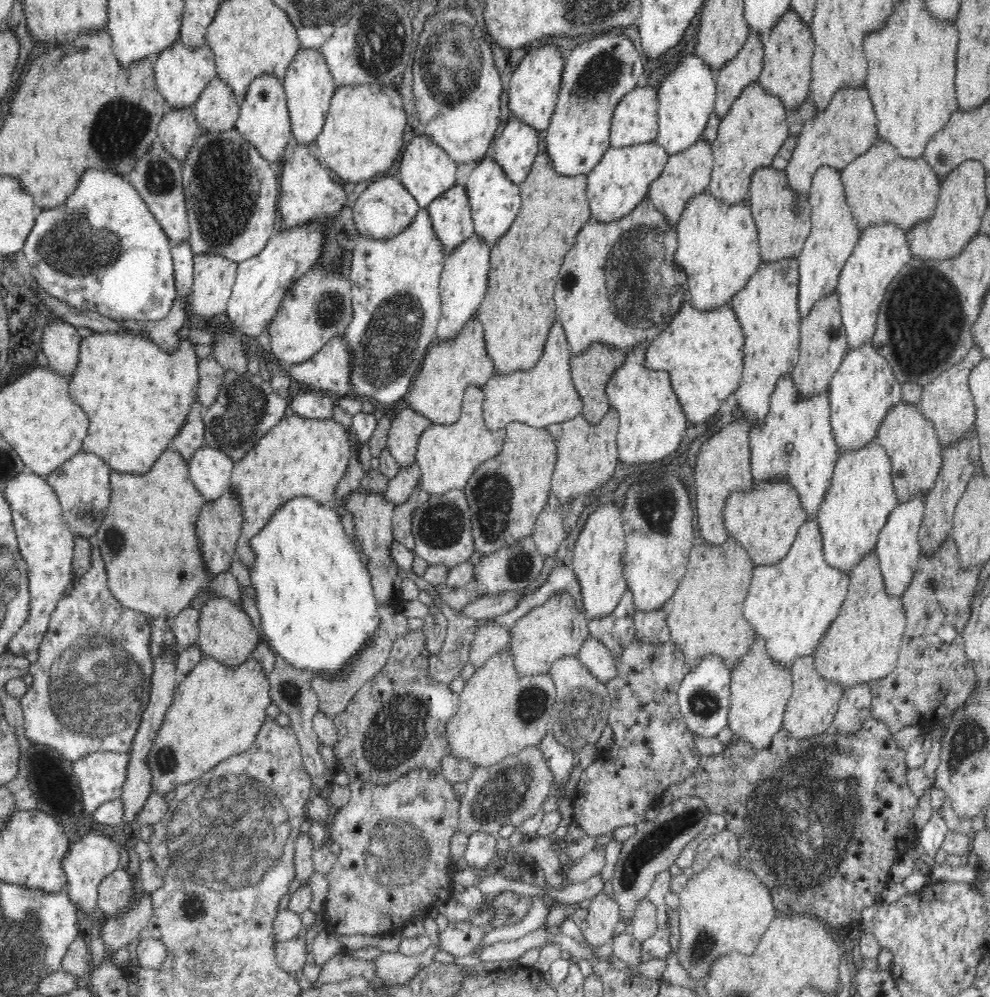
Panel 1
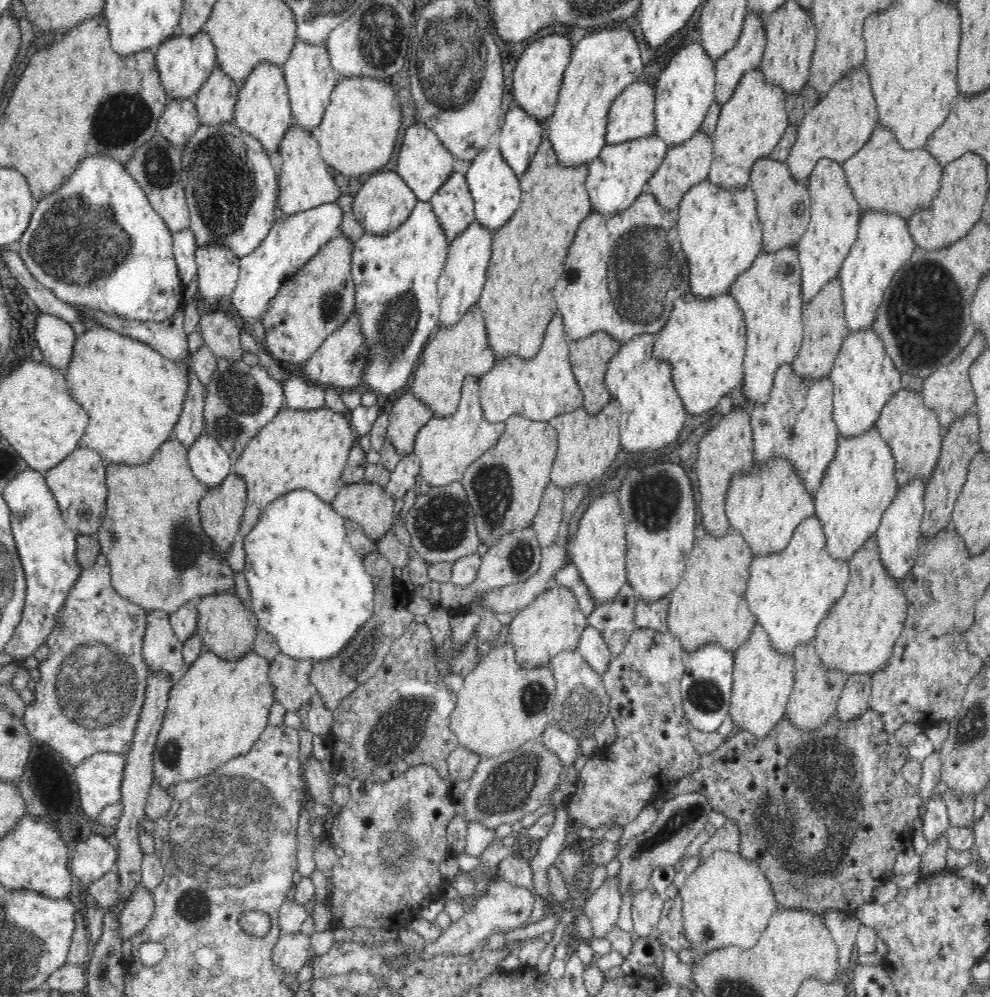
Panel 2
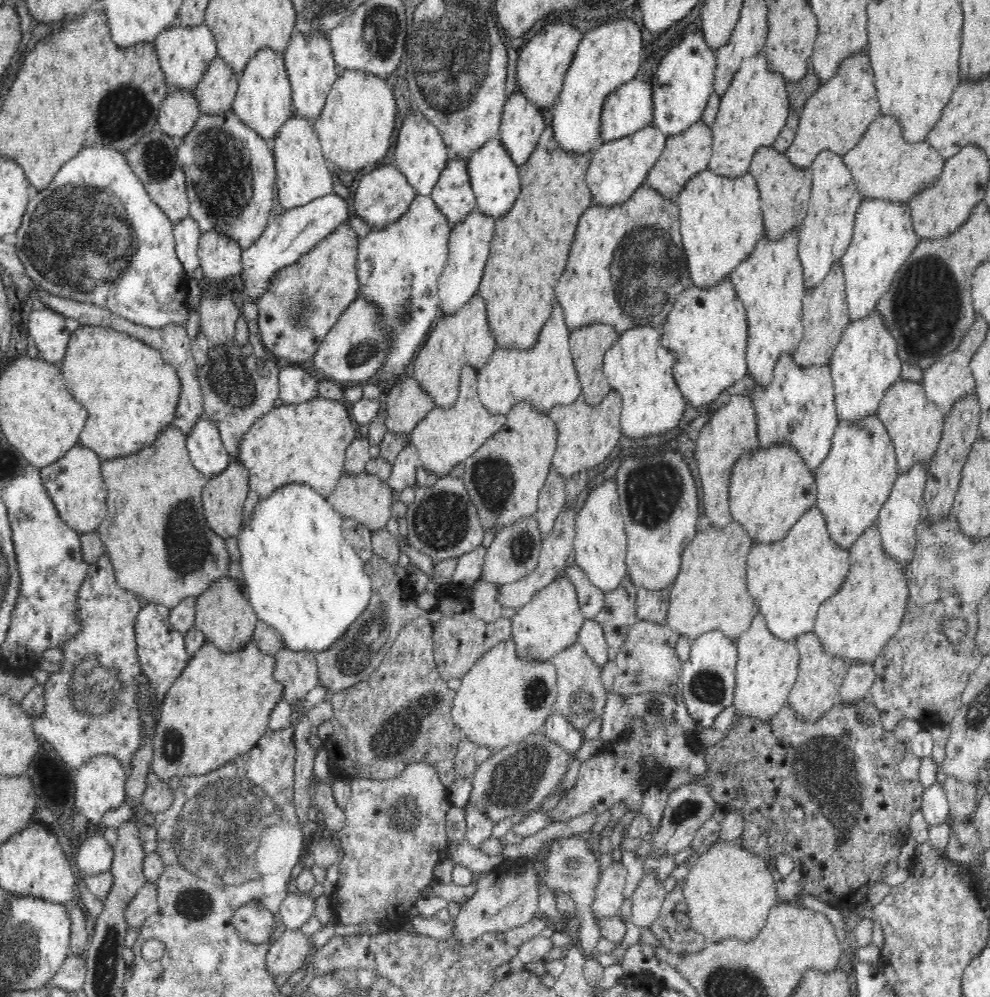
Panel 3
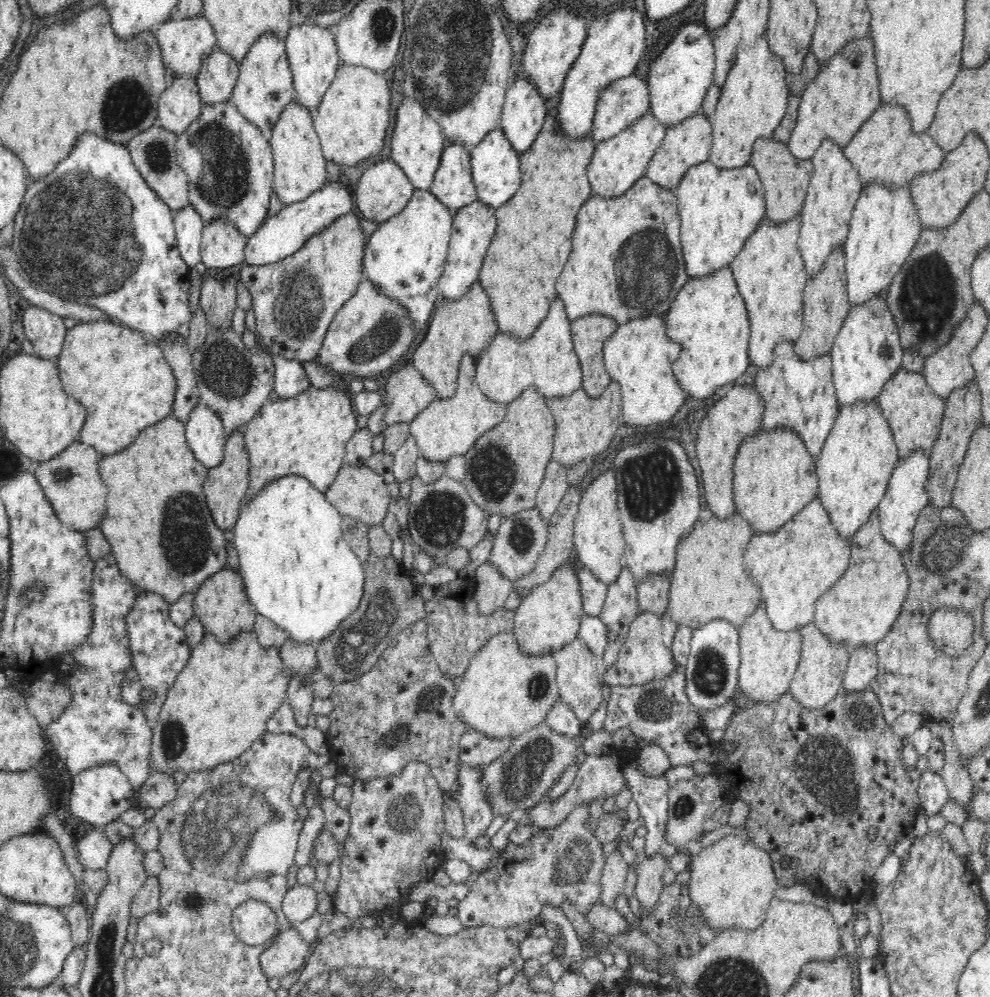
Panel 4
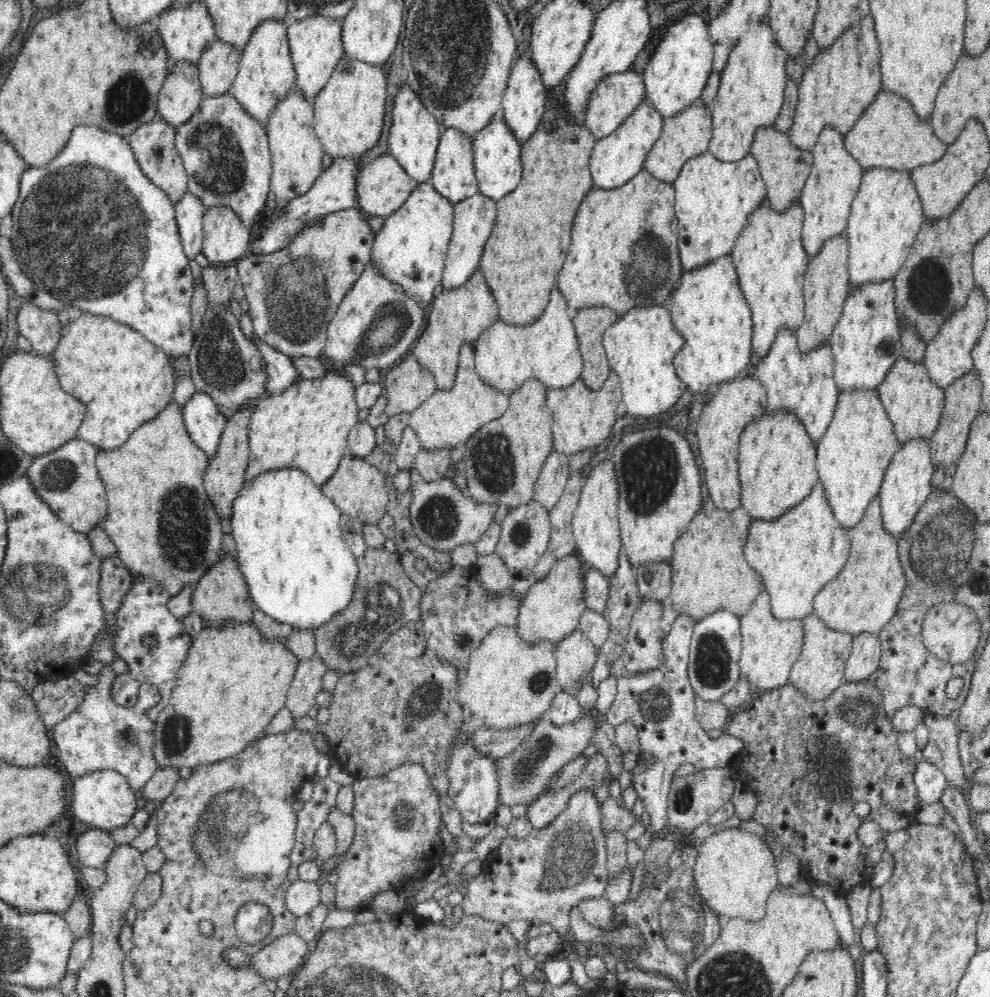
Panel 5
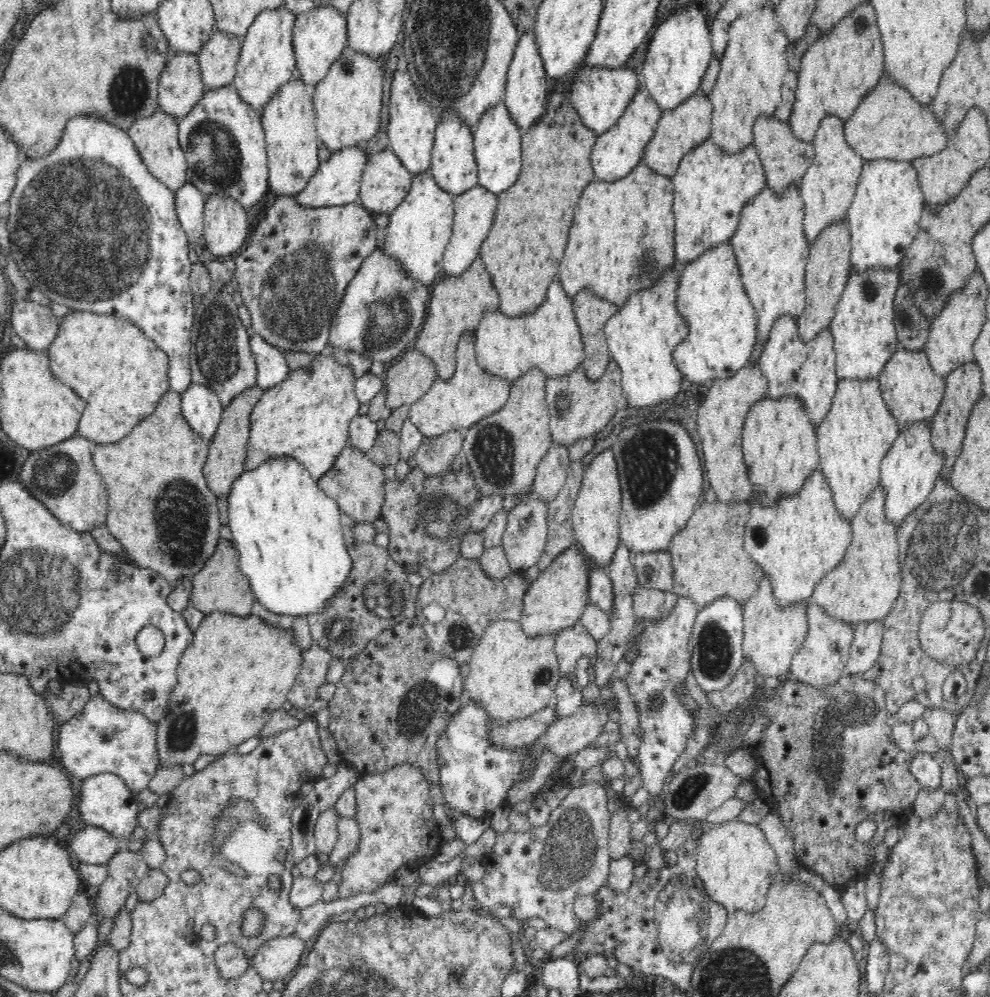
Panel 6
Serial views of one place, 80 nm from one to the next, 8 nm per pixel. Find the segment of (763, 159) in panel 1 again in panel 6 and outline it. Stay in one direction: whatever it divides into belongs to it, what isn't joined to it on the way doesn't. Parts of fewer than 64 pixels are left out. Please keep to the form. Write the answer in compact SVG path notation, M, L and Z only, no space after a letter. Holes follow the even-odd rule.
M768 2L758 12L740 14L728 28L728 46L724 48L720 58L720 72L708 96L713 106L711 141L726 154L740 152L748 144L753 144L753 126L758 116L775 116L776 106L780 104L782 78L788 70L786 52L789 40L776 22L771 7L771 2Z

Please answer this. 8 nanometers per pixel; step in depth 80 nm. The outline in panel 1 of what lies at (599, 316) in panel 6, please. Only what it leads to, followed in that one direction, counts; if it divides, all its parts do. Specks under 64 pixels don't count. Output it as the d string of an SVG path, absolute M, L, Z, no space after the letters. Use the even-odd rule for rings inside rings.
M600 343L591 345L586 353L571 356L571 377L575 389L578 391L581 401L583 402L581 415L590 424L598 424L598 422L606 416L606 413L610 408L606 386L608 384L608 380L612 378L614 370L616 370L616 368L620 368L620 366L624 364L624 360L626 360L626 354L622 353L620 349L606 347L606 345L602 345Z

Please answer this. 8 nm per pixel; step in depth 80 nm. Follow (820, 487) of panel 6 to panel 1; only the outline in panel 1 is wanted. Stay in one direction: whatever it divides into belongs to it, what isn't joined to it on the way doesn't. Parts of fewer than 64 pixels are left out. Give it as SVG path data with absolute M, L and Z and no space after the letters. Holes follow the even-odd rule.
M815 520L798 528L790 554L774 566L754 568L750 592L744 600L744 618L764 638L768 654L779 666L790 668L798 656L810 656L836 620L846 598L849 574L836 572L824 562L822 536Z

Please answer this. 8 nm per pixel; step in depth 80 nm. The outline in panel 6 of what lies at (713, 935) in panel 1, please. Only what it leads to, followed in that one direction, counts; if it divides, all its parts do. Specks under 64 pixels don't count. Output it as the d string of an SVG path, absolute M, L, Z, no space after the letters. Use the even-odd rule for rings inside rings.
M734 819L712 825L709 832L699 833L697 843L697 878L710 899L727 911L758 912L764 908L768 890L778 874L776 852L758 825Z

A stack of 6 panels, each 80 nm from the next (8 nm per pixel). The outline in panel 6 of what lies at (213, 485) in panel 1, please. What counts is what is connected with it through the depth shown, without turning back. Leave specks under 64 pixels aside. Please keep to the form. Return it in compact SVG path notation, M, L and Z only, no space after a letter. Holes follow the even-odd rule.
M192 382L181 393L181 413L190 428L208 443L218 430L222 412L223 406L219 396L203 384Z

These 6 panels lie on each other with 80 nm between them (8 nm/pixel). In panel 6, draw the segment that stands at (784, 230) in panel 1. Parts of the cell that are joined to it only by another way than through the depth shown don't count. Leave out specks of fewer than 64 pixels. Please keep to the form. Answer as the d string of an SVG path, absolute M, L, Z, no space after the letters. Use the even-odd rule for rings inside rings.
M758 116L753 126L753 146L760 157L767 187L771 188L776 196L782 196L782 192L792 184L799 187L804 172L812 164L810 158L815 157L812 143L798 140L789 123L781 122L774 116Z

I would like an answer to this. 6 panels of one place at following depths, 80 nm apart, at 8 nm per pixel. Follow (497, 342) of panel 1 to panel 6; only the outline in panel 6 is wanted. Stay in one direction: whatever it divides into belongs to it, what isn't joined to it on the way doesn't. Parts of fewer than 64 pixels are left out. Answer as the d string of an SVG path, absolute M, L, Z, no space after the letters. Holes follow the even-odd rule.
M561 93L547 97L545 113L529 129L522 131L522 172L518 182L498 196L496 220L479 256L490 274L494 288L500 296L500 310L506 316L524 316L533 313L546 300L546 290L558 274L558 266L568 242L568 228L572 226L574 208L580 200L582 190L596 180L590 166L592 148L597 136L588 128L576 112L573 103Z

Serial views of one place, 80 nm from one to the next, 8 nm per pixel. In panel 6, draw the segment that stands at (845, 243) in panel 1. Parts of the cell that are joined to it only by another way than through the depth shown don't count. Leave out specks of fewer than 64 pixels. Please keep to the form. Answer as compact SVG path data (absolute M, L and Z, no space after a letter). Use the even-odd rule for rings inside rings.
M832 114L820 120L820 128L816 130L812 146L815 157L812 159L812 166L804 172L799 186L805 209L804 233L809 245L813 244L826 227L847 219L848 209L864 166L864 160L858 158L858 154L845 139L845 123Z

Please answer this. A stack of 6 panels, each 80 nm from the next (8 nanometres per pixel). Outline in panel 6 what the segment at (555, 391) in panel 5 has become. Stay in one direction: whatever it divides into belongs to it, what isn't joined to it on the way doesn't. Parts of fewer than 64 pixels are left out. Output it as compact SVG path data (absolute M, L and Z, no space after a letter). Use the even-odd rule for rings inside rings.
M609 358L608 366L598 380L590 380L582 366L578 366L568 376L560 378L546 377L546 404L549 410L549 425L553 444L572 446L579 440L589 436L598 436L612 417L617 414L618 401L624 398L621 387L621 372L619 366Z

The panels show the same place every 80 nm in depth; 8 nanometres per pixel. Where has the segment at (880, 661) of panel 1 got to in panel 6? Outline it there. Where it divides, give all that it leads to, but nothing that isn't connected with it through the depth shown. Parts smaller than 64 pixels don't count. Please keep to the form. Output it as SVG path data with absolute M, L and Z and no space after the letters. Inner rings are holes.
M880 486L870 492L851 520L852 538L846 556L838 568L816 586L814 596L810 598L820 604L828 616L854 626L874 620L884 622L901 588L897 526L885 515L885 498L885 491Z

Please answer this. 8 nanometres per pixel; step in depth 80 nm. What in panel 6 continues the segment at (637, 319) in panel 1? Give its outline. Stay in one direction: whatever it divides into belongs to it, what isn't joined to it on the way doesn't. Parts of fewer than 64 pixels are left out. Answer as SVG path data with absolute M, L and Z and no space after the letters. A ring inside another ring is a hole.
M645 161L616 182L596 179L584 188L558 272L571 299L587 289L620 308L632 292L648 289L660 269L675 264L673 190L672 179L656 173Z

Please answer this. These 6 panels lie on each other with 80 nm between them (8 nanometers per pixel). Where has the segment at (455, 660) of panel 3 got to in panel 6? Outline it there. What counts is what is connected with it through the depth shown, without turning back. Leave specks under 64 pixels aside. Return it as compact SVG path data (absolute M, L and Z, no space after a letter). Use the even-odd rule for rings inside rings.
M459 556L452 566L440 573L424 579L418 588L416 596L416 617L426 633L432 650L456 659L456 662L467 664L471 658L472 648L479 642L488 625L495 623L501 616L509 618L520 615L523 608L523 598L529 584L524 582L524 572L511 570L504 580L489 578L482 570L478 558L470 560ZM428 604L438 604L444 608L444 618L437 624L429 622L424 617L424 608Z

